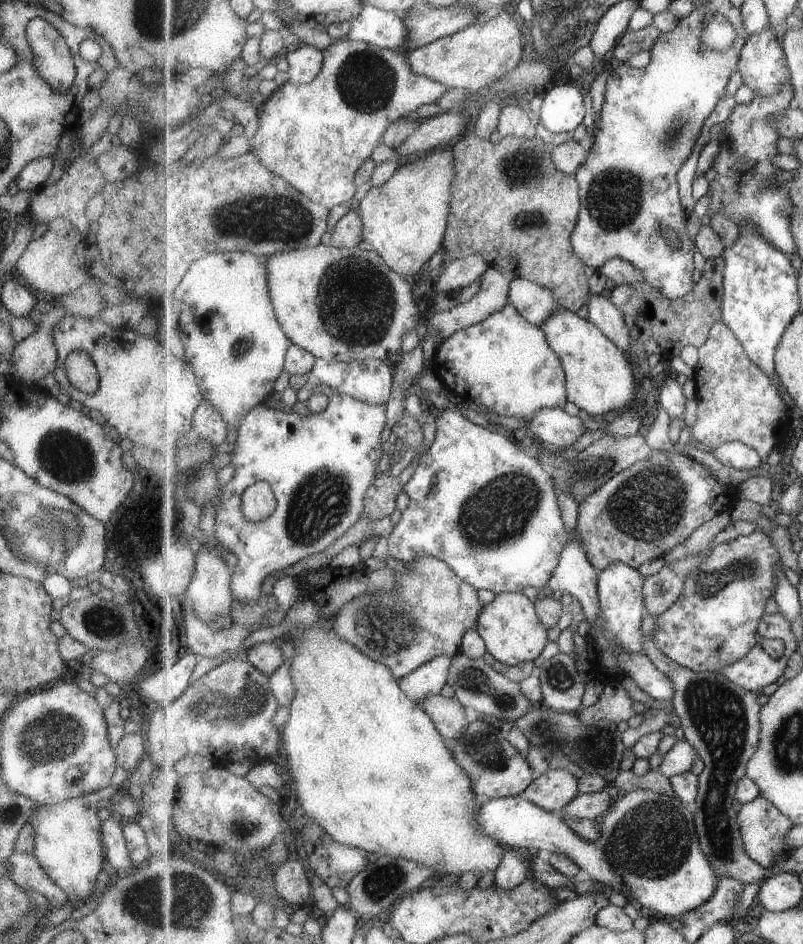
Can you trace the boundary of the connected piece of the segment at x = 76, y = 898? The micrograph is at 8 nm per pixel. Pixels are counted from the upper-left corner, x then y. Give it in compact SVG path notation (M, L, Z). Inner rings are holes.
M107 785L98 791L65 799L53 804L37 805L26 818L26 823L33 831L33 848L31 854L35 857L41 870L66 894L73 904L83 904L91 894L98 872L102 870L104 860L103 847L99 836L100 821L97 818L96 804L101 800L109 800L115 794L117 787Z

